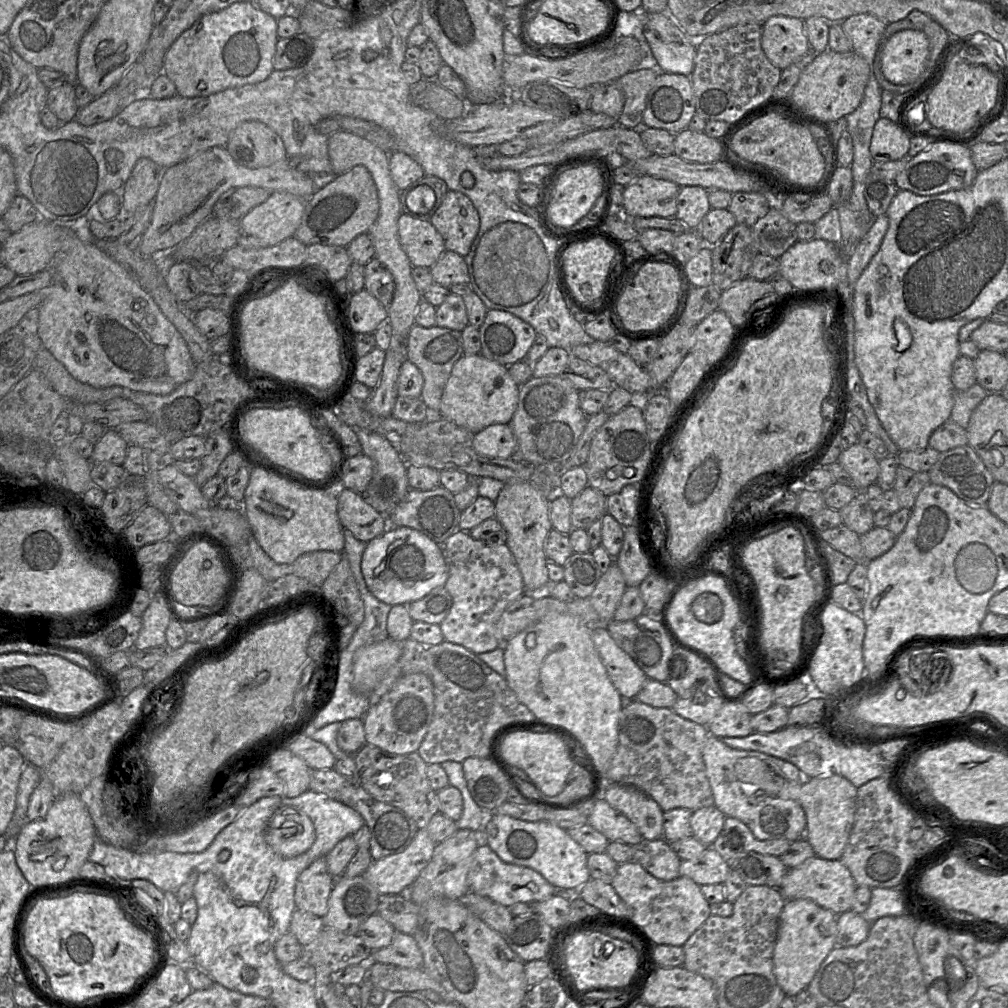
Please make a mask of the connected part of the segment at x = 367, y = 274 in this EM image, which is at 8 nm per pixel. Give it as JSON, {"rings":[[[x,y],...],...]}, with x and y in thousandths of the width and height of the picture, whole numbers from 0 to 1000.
{"rings":[[[372,255],[361,264],[361,287],[380,304],[386,305],[392,281],[388,271]]]}

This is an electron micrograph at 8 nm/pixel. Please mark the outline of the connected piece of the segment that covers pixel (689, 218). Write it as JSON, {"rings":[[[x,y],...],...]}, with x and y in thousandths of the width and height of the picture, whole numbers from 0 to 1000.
{"rings":[[[694,185],[676,186],[672,194],[671,215],[684,228],[691,228],[696,217],[705,207],[702,189]]]}

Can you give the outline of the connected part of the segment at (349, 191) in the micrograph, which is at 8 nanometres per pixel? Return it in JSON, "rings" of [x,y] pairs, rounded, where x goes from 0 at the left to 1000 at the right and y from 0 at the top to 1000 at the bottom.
{"rings":[[[360,164],[350,166],[304,198],[299,222],[292,235],[304,244],[320,242],[344,245],[357,232],[365,231],[376,212],[376,196],[372,181]]]}

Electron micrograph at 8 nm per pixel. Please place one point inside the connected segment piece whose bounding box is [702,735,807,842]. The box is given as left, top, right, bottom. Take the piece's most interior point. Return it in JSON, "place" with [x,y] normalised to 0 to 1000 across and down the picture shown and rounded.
{"place":[762,812]}

